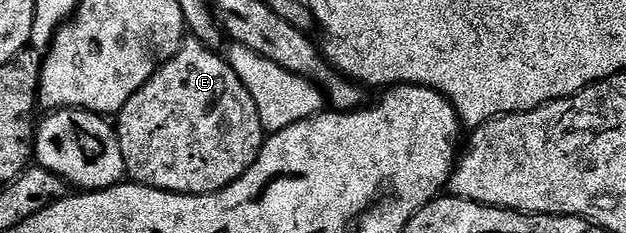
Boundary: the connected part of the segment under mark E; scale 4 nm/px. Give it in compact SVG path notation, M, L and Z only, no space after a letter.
M188 38L182 49L119 110L117 134L121 153L127 175L139 186L171 191L174 195L208 195L237 181L257 161L265 142L257 105L230 62L219 54L198 39Z

